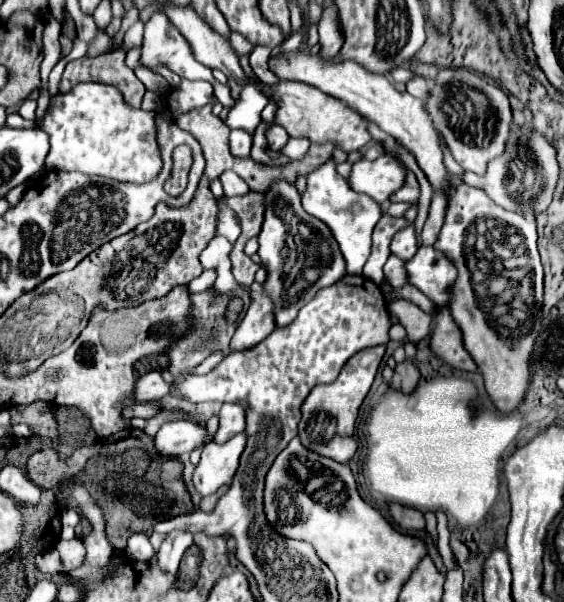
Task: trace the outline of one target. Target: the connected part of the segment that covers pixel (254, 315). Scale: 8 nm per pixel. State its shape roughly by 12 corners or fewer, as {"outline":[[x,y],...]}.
{"outline":[[253,283],[251,307],[229,351],[247,351],[275,329],[271,299]]}

